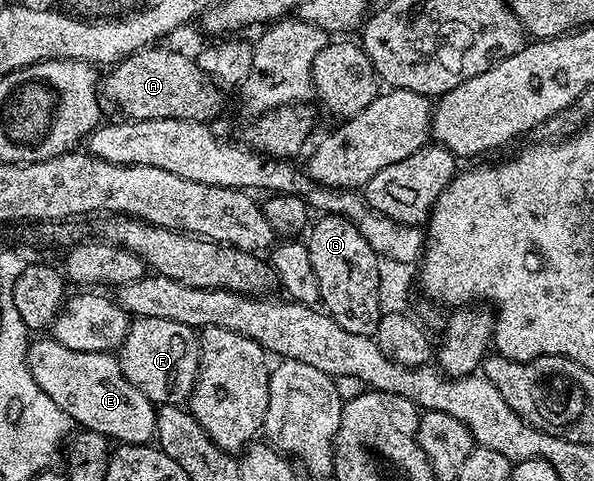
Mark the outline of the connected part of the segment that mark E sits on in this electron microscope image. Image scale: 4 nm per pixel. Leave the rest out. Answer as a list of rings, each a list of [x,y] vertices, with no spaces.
[[[39,337],[27,348],[27,368],[33,375],[33,381],[41,385],[49,397],[53,397],[53,402],[61,405],[61,409],[71,418],[72,424],[78,425],[82,430],[101,433],[109,441],[118,441],[120,444],[141,443],[150,444],[155,439],[155,413],[156,404],[137,389],[121,373],[119,360],[114,354],[98,351],[97,353],[81,353],[77,349],[65,349],[54,337]]]

